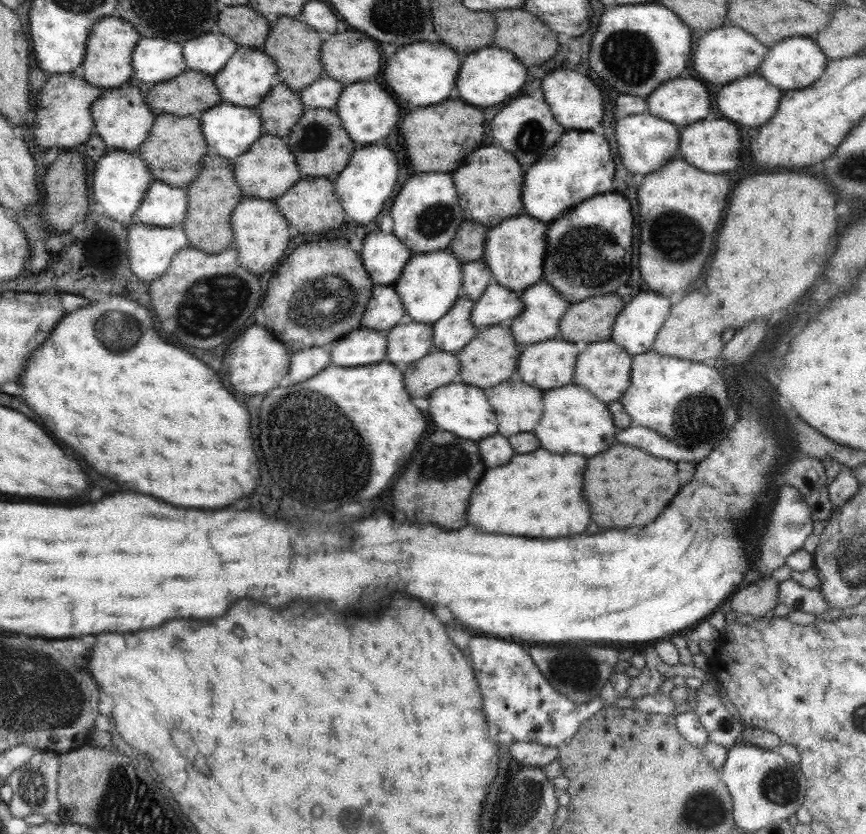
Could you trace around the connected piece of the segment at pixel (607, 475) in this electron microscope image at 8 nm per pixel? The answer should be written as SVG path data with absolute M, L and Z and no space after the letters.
M616 443L605 452L587 458L583 472L583 498L589 504L589 518L601 528L643 528L663 512L680 487L671 462L651 458L628 444Z

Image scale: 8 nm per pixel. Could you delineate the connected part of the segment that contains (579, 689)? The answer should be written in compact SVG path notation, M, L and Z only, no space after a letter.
M543 644L541 648L531 648L528 653L545 680L558 693L576 703L594 699L611 676L612 667L618 661L615 650L587 644Z

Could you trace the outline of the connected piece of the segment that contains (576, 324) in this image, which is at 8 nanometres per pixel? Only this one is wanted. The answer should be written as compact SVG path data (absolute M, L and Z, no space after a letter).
M615 294L569 304L558 322L558 337L571 343L609 340L616 314L624 303Z

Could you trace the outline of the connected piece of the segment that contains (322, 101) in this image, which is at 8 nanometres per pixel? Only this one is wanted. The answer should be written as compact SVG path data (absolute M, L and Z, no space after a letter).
M321 76L296 93L305 109L334 110L342 85L332 78Z

